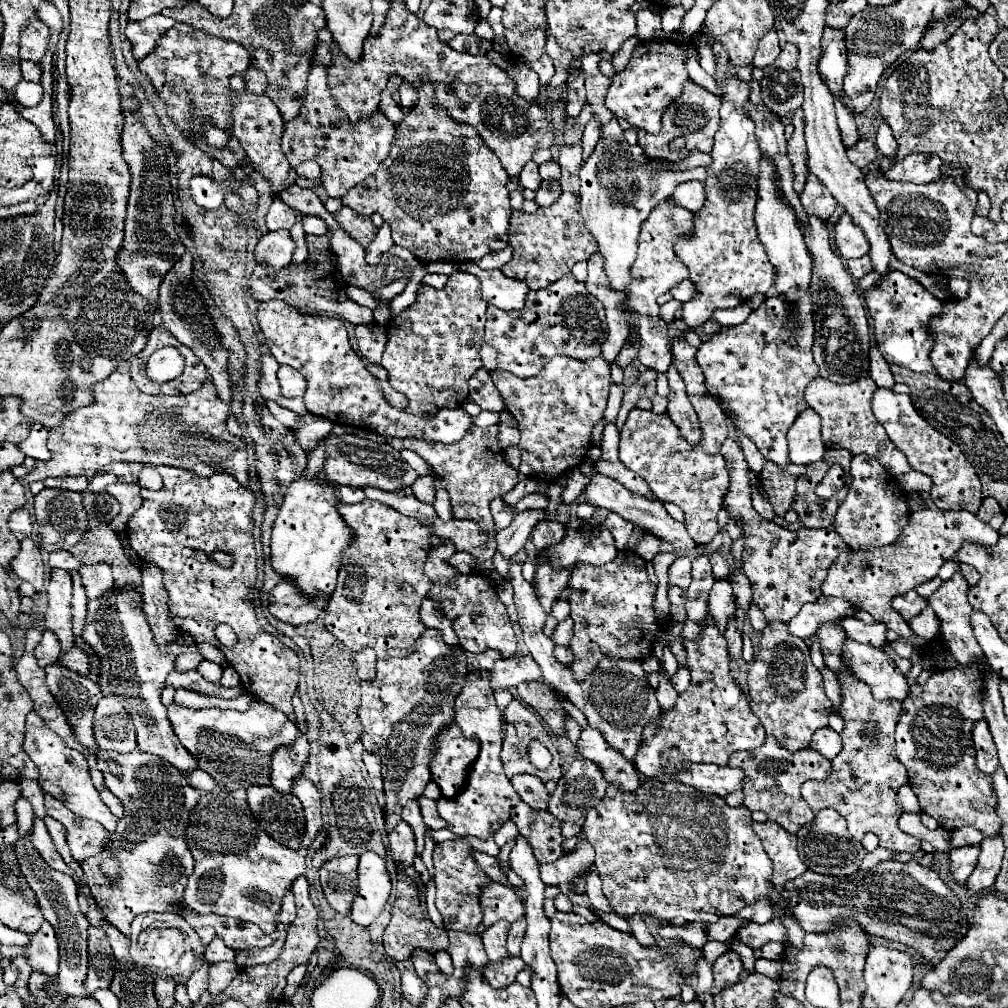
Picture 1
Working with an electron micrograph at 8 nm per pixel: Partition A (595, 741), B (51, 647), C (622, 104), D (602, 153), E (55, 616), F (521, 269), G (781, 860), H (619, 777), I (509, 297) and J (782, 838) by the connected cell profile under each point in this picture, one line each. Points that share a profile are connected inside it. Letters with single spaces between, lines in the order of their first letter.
A H
B
C
D
E
F
G J
I

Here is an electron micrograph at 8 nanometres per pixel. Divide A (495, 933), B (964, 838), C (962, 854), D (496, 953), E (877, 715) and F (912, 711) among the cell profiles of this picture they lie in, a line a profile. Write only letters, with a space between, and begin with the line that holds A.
A D
B
C
E
F

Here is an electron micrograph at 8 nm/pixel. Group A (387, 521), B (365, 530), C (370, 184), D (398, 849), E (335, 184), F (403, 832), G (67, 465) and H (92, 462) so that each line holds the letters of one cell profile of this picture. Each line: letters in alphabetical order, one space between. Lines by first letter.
A B
C
D F
E
G H

